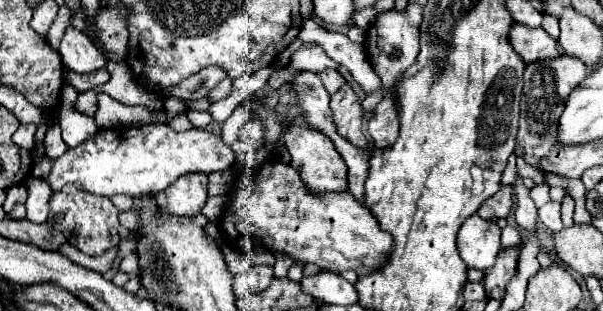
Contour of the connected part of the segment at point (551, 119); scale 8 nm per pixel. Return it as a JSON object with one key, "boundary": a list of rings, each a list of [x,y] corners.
{"boundary":[[[559,45],[561,55],[551,61],[537,61],[535,65],[527,65],[525,85],[523,85],[523,101],[521,101],[521,119],[519,119],[519,133],[517,133],[517,147],[515,155],[523,157],[529,165],[537,171],[545,153],[559,147],[559,117],[565,109],[565,101],[575,87],[583,83],[587,77],[587,67],[579,59],[567,57]]]}

